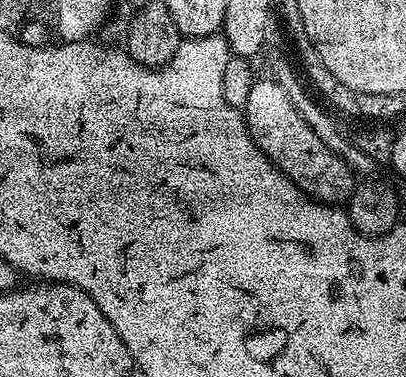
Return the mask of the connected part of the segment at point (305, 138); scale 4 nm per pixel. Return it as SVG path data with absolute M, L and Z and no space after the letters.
M256 79L249 94L249 102L245 102L241 109L251 141L279 171L284 172L303 191L304 196L332 206L346 201L357 184L351 168L338 154L329 150L329 146L325 146L325 142L317 138L317 134L313 134L309 122L301 118L282 86L275 83L274 79L266 79Z

